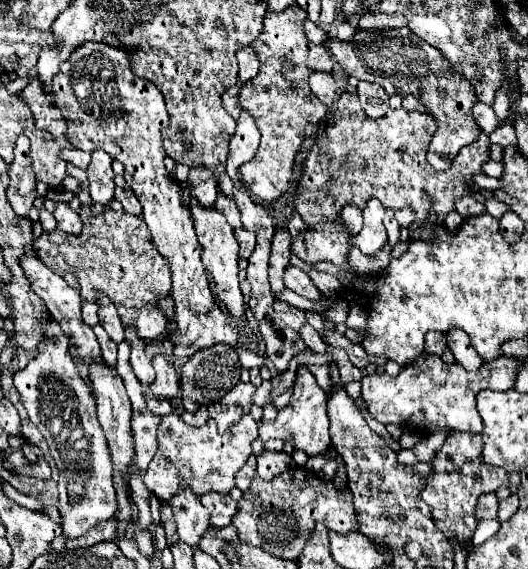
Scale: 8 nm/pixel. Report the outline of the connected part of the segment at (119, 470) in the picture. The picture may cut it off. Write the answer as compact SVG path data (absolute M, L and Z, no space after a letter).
M94 363L90 365L90 381L92 381L92 389L94 389L94 397L98 403L98 421L104 429L104 435L108 439L108 447L112 453L112 463L114 463L114 487L118 493L118 537L124 535L126 525L130 523L130 505L128 505L128 497L126 497L126 469L132 461L134 455L134 447L132 447L132 431L130 431L130 419L132 419L132 407L130 407L130 399L124 391L124 383L120 379L120 375L114 371L114 367L104 365L104 363Z

